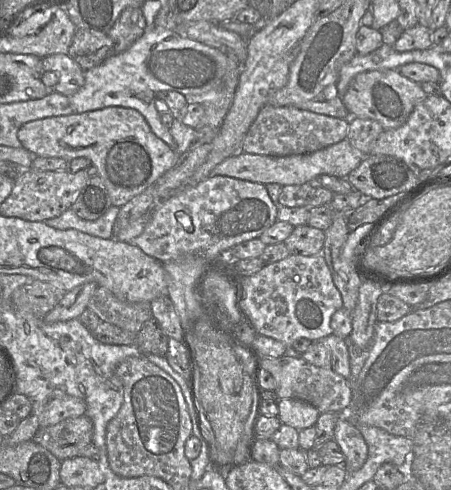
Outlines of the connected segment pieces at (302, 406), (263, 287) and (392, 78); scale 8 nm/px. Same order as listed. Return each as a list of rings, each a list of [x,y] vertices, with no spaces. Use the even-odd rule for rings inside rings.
[[[279,399],[277,403],[281,423],[299,431],[316,425],[320,412],[310,403],[299,399]]]
[[[290,254],[288,257],[266,264],[252,276],[235,281],[237,307],[243,320],[249,322],[259,335],[281,341],[290,347],[298,339],[319,341],[332,335],[330,325],[332,315],[343,308],[342,297],[333,283],[330,270],[322,254],[302,256]]]
[[[385,69],[359,73],[351,81],[342,102],[351,117],[377,121],[384,130],[402,126],[415,105],[426,98],[420,84],[408,79],[398,70]]]

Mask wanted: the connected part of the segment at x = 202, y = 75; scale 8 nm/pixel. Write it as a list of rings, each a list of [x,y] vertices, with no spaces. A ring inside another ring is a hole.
[[[148,28],[126,51],[108,57],[101,64],[84,71],[84,85],[69,97],[75,113],[119,106],[140,112],[155,135],[175,150],[176,143],[170,130],[161,121],[155,107],[160,91],[176,91],[184,96],[203,95],[215,89],[224,76],[228,57],[222,51],[202,42],[182,37],[172,30]]]

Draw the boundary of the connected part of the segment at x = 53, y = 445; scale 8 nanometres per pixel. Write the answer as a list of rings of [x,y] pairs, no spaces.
[[[81,415],[39,428],[32,441],[63,461],[80,456],[80,452],[92,443],[93,433],[92,420],[87,415]]]

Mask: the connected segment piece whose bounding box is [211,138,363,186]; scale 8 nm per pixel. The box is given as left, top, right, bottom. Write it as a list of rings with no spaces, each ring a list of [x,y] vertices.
[[[347,138],[321,150],[290,156],[267,156],[237,151],[234,155],[219,163],[211,175],[228,176],[240,180],[261,184],[277,183],[281,186],[307,184],[320,175],[331,175],[346,178],[348,174],[358,167],[363,156],[350,144]]]

